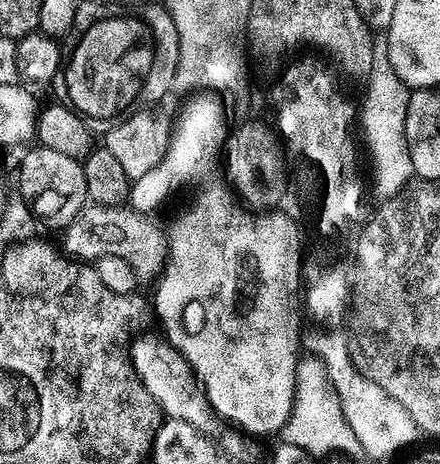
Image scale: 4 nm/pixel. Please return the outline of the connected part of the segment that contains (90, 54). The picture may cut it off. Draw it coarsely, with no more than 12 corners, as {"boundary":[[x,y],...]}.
{"boundary":[[114,16],[77,39],[65,90],[89,120],[140,99],[158,57],[148,24]]}

